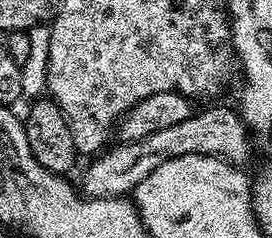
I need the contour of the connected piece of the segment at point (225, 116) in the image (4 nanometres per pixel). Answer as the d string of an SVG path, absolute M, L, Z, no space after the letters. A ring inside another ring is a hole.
M214 103L211 109L202 109L191 112L184 123L175 123L172 127L164 127L152 135L148 135L139 141L128 141L115 144L107 148L101 155L95 156L94 161L86 169L82 177L81 192L88 197L119 197L133 194L135 187L160 163L168 163L168 159L176 159L180 155L208 155L209 157L221 157L239 167L245 166L250 157L250 141L252 134L242 120L242 114L237 108L229 109L226 105Z

